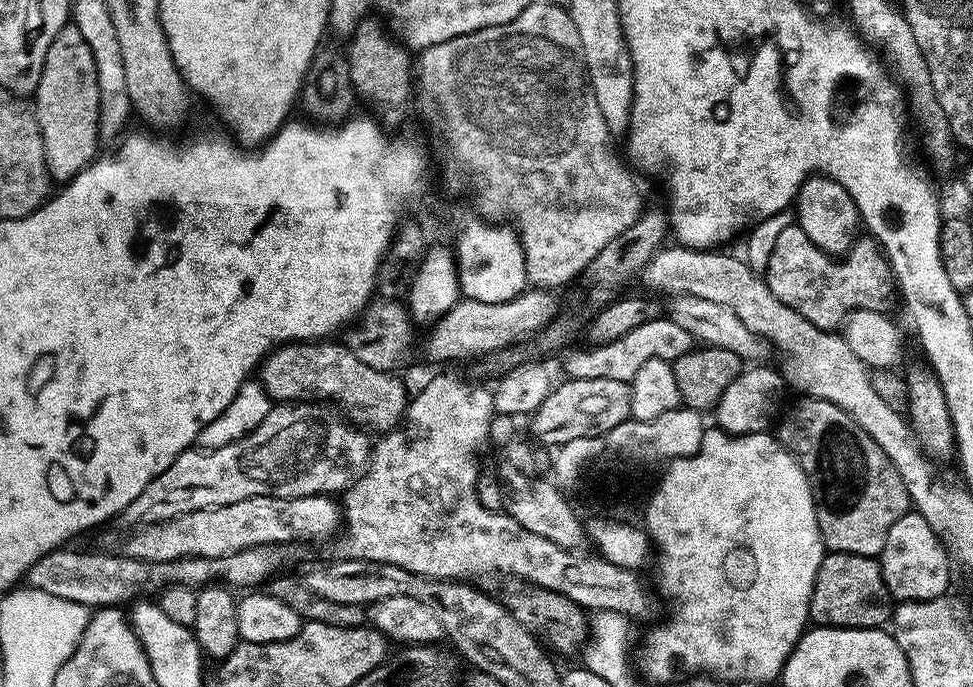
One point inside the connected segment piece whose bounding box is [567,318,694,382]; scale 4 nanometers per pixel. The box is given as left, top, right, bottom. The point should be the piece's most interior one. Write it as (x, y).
(661, 339)

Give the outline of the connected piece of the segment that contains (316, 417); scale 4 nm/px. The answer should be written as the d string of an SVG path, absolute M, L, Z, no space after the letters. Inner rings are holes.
M280 402L273 406L270 414L264 415L262 422L252 432L240 435L234 442L221 448L207 450L189 450L182 453L162 474L158 474L126 506L122 520L128 526L160 524L194 510L206 510L226 506L230 502L242 502L242 498L273 496L274 498L302 498L303 496L322 496L325 494L343 494L352 487L358 477L364 473L374 447L368 441L369 433L353 424L339 407L328 402Z

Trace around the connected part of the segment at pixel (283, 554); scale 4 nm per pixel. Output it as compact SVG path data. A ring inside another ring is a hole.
M263 544L220 558L187 556L174 562L151 564L123 554L75 552L72 546L65 546L38 558L38 562L30 566L26 584L34 590L46 590L46 594L54 594L54 598L67 598L69 602L85 604L89 610L95 610L101 606L120 606L123 600L132 602L145 594L159 593L161 588L170 584L199 590L206 584L223 582L236 590L252 590L283 569L280 567L287 562L288 552L289 549L282 544Z

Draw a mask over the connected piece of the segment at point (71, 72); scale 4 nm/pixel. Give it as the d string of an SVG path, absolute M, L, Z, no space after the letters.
M71 22L65 24L62 30L58 30L58 38L54 38L54 42L50 42L50 50L46 50L42 78L34 93L34 111L40 127L49 177L53 181L60 180L59 182L73 180L86 165L97 159L96 142L99 142L101 135L98 70L94 66L94 54L90 54L90 46L86 46L82 30L78 30Z

